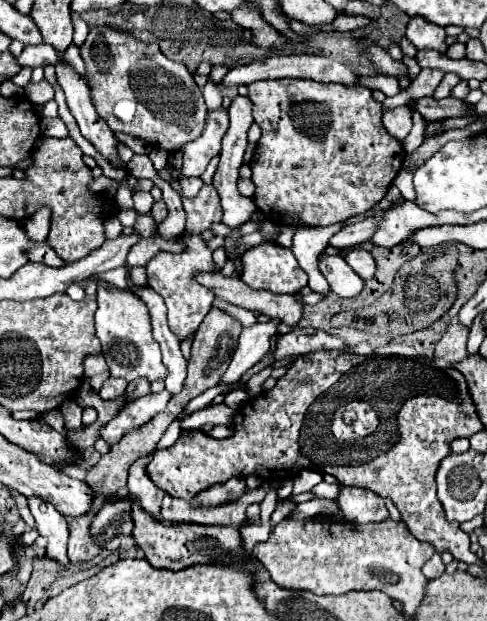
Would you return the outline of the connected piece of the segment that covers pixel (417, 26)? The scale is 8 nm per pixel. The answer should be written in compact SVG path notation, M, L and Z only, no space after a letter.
M420 16L410 18L410 24L406 28L406 38L418 50L436 50L440 54L446 54L448 48L444 28L436 28L436 24L428 24L426 20L420 20Z

